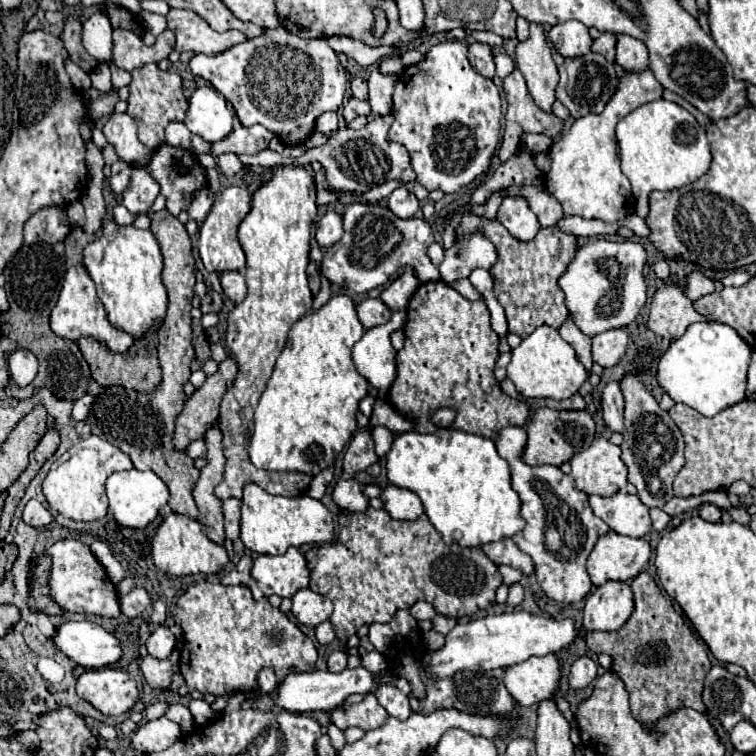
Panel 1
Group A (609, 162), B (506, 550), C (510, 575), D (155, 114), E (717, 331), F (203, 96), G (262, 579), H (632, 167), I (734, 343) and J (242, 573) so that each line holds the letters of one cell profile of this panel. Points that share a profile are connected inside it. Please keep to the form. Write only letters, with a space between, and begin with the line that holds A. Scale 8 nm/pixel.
A
B
C
D
E I
F
G
H
J

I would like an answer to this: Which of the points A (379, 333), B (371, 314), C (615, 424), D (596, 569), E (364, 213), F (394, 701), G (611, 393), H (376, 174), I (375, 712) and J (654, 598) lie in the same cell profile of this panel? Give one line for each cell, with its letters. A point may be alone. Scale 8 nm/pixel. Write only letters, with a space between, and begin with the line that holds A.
A
B
C G
D
E
F
H
I
J

